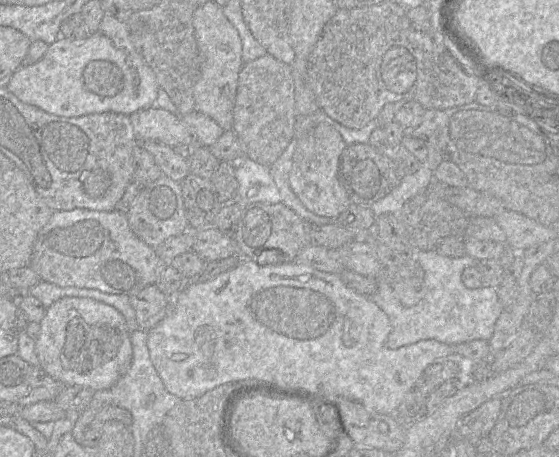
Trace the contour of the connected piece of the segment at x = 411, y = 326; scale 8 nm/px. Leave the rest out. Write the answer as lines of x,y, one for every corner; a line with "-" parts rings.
435,250
416,251
415,259
424,270
425,296
414,306
404,306
395,295
391,284
385,278
375,277
377,290
369,297
389,317
391,332
386,346
397,349
426,339
437,340
448,345
472,340
488,342
493,335
495,323
503,311
497,288
469,289
461,281
464,269
477,267
478,260
469,255
446,257

